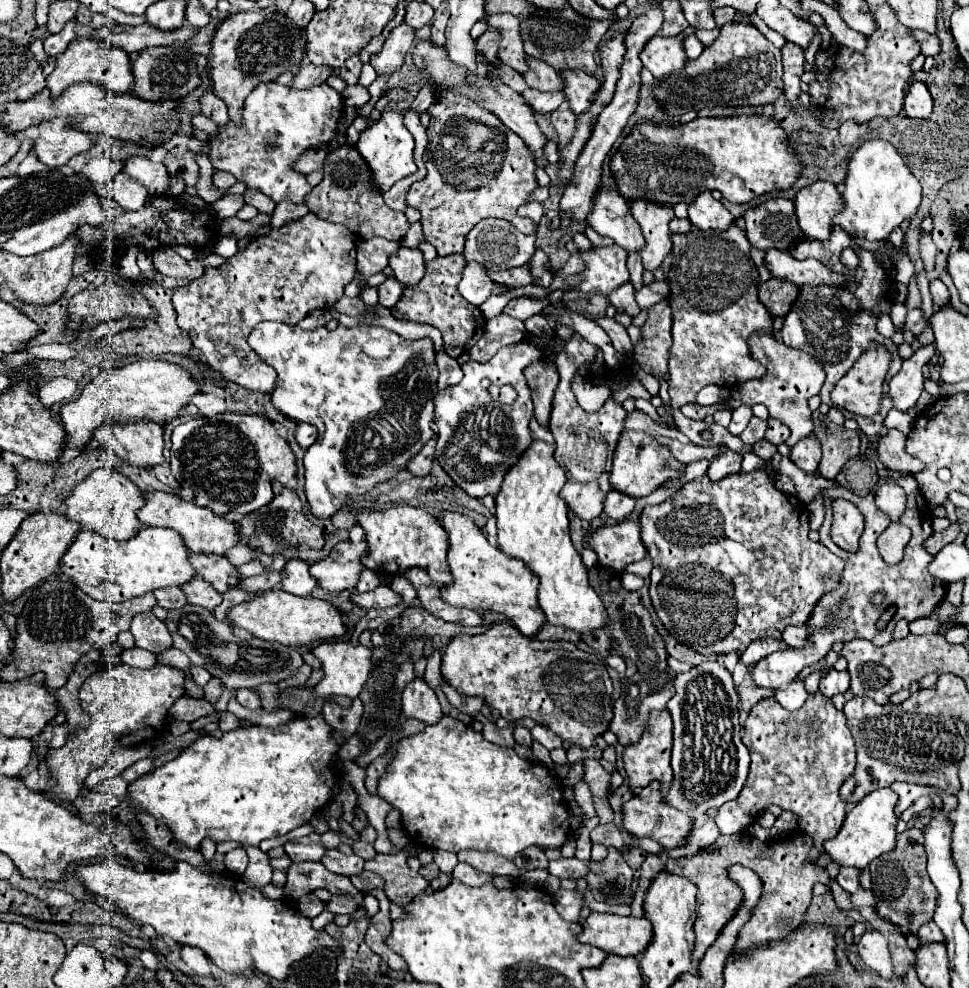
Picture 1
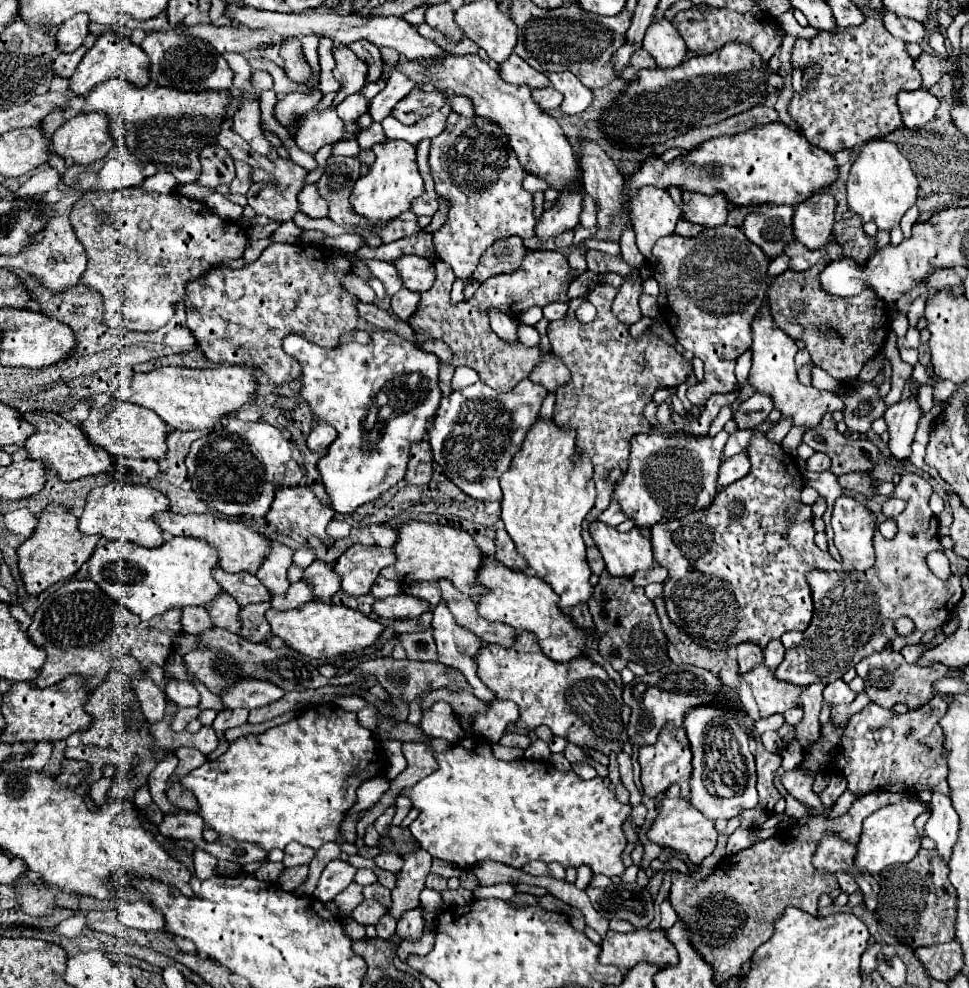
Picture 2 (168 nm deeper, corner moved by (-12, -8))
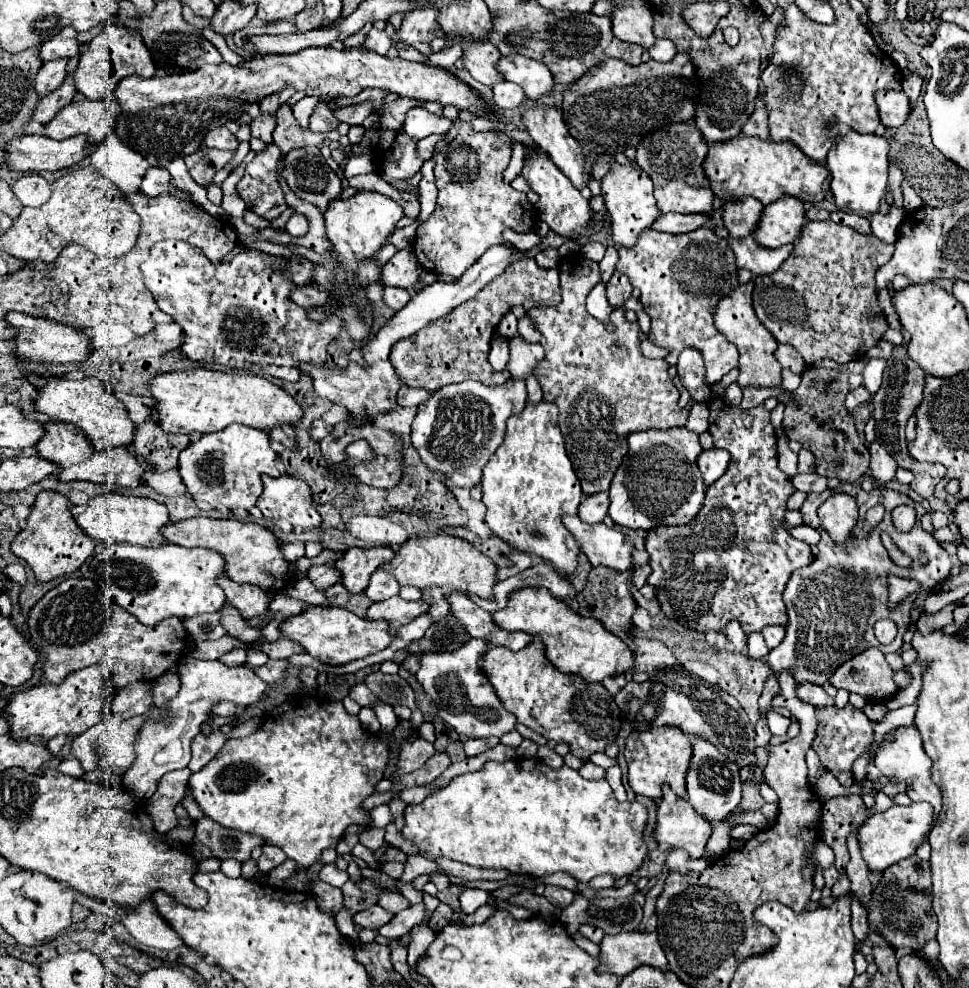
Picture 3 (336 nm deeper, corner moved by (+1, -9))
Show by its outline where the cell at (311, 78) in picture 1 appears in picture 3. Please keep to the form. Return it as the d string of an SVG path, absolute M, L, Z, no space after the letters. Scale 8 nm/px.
M261 114L251 122L251 136L263 140L265 144L271 144L273 128L275 128L275 114Z

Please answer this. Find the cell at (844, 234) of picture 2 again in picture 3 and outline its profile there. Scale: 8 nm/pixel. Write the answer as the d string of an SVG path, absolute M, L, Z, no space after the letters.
M805 222L799 240L793 244L793 254L781 264L781 268L767 276L755 278L753 308L763 326L775 336L779 344L793 346L805 364L813 364L819 358L831 358L839 364L863 358L869 348L873 348L883 332L887 330L887 320L877 304L875 270L889 262L895 246L881 242L873 234L859 234L849 226L825 222Z

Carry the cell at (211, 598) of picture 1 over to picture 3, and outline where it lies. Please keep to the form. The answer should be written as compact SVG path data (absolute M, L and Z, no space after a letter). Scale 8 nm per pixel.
M225 604L225 608L221 610L221 624L227 628L227 634L231 634L231 636L235 636L247 644L253 644L253 642L265 638L263 632L251 628L247 624L247 620L239 614L239 610L233 608L231 604Z

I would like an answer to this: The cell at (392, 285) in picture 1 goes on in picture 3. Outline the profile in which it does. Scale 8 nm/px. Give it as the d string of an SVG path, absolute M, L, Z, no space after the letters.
M385 288L385 294L383 294L383 300L389 308L393 310L401 310L411 298L411 292L405 290L405 288Z

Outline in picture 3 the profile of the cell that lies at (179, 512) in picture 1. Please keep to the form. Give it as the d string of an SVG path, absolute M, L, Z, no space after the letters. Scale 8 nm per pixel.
M187 518L175 524L167 524L161 528L161 534L167 538L167 542L185 546L185 548L211 548L217 550L219 554L225 556L227 566L225 574L233 582L239 584L253 584L259 586L261 590L269 590L277 584L273 590L283 590L291 584L289 578L289 562L285 562L281 554L281 542L275 538L275 534L259 526L255 522L241 522L241 520L215 520L215 518Z

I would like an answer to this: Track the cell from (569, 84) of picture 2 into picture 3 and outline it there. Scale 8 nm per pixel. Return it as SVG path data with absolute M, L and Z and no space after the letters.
M519 54L501 56L497 62L497 70L505 80L521 86L527 98L535 102L541 102L543 94L547 94L555 86L549 68L545 68L537 60L531 60Z

